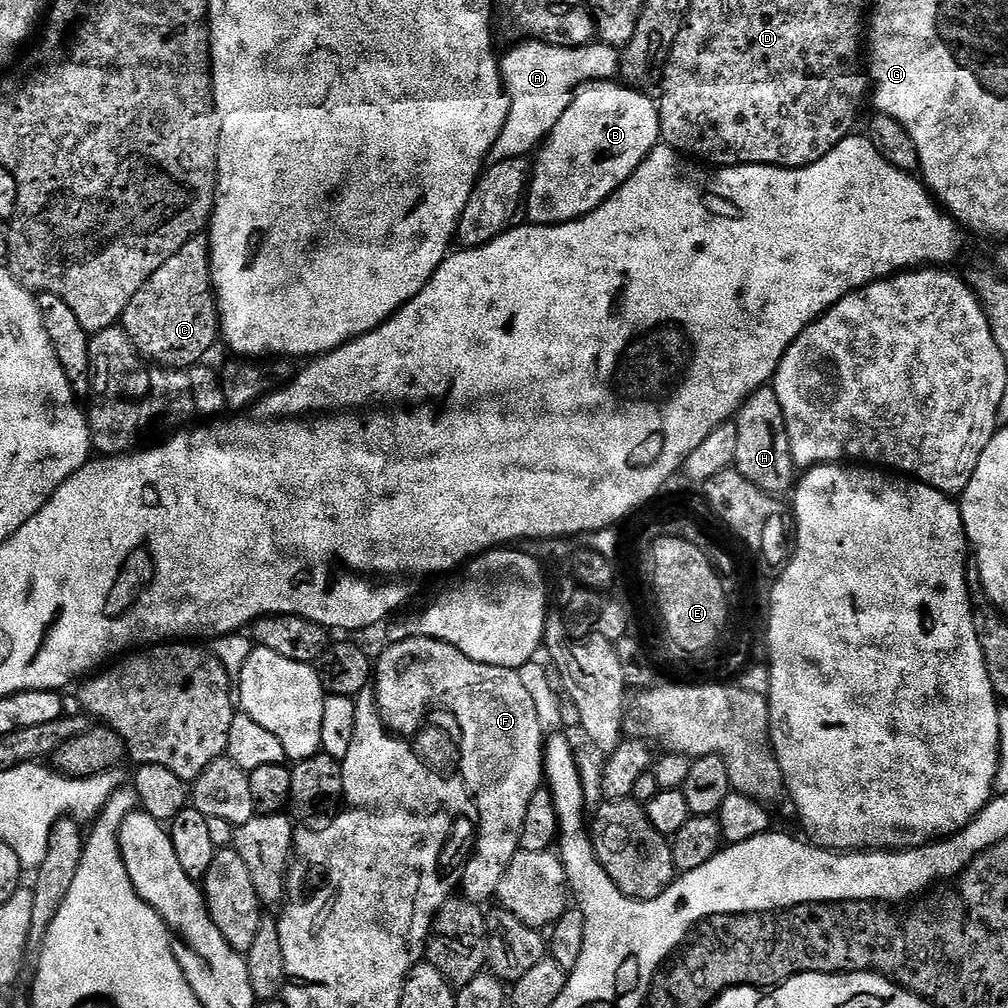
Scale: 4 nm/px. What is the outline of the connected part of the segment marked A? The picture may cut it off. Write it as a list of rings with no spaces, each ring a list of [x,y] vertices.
[[[520,42],[508,53],[503,53],[500,60],[500,79],[504,84],[507,112],[504,118],[498,138],[494,142],[490,153],[492,164],[503,160],[518,160],[527,157],[527,152],[535,153],[544,143],[544,137],[558,122],[558,118],[564,112],[564,103],[585,84],[593,80],[612,80],[620,68],[620,52],[609,44],[593,42],[585,44],[582,48],[556,48],[552,44],[539,42]]]

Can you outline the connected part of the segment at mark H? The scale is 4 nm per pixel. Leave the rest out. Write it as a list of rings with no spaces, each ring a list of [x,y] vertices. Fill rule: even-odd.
[[[762,387],[748,397],[745,404],[740,407],[734,423],[738,430],[735,471],[740,472],[750,482],[754,482],[764,492],[791,493],[798,483],[798,469],[786,426],[786,414],[782,410],[782,402],[778,402],[775,387]]]

